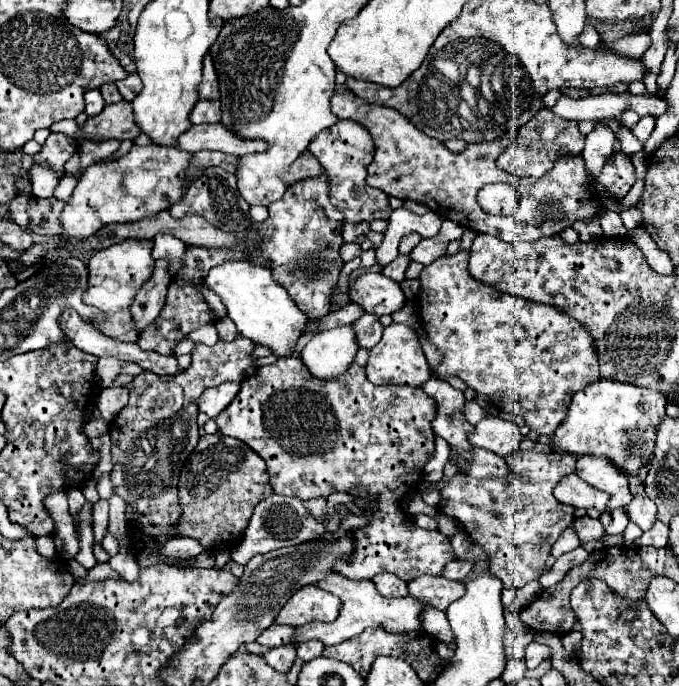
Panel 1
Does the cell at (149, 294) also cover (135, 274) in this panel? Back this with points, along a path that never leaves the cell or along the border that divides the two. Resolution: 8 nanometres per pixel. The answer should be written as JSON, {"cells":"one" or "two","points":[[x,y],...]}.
{"cells":"two","points":[[140,333],[136,331],[136,324],[132,321],[132,301],[134,301],[136,293],[139,293],[143,284],[151,278],[156,259]]}

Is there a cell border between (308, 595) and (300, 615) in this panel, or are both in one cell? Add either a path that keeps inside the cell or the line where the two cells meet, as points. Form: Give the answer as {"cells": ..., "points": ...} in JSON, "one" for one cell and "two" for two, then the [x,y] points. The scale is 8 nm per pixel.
{"cells":"one","points":[[302,605]]}

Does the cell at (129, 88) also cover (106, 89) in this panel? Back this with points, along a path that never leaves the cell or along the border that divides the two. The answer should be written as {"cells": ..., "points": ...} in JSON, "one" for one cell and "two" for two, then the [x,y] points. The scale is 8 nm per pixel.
{"cells":"two","points":[[115,83],[117,85],[117,88],[119,89],[119,92],[121,93],[121,96],[123,97],[123,101]]}

